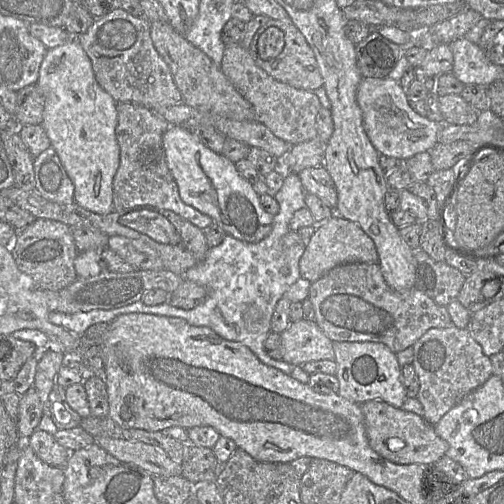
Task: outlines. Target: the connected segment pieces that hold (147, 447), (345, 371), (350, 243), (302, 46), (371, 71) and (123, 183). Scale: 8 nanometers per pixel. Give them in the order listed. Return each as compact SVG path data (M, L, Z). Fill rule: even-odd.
M109 437L94 438L95 443L116 459L135 465L149 474L180 476L181 464L171 460L153 445Z
M333 341L333 349L340 396L359 405L372 400L382 400L396 408L403 405L407 394L402 383L402 367L398 363L397 355L385 344Z
M334 215L316 227L316 231L300 259L300 274L302 278L312 283L338 265L347 263L374 264L378 261L375 244L362 228L350 220Z
M270 19L258 29L248 50L260 68L282 83L313 92L324 85L314 52L292 21Z
M373 30L356 44L355 51L357 66L363 78L385 78L396 66L402 47Z
M129 102L117 103L115 134L120 147L120 163L113 178L113 209L123 211L157 207L170 210L205 231L215 224L214 220L182 201L177 183L168 168L162 136L170 126L150 108Z

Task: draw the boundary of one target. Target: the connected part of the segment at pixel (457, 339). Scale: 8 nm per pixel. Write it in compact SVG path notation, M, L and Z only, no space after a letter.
M453 325L429 329L416 341L413 348L412 364L419 378L419 392L416 398L423 406L424 419L434 426L450 409L492 375L490 357L484 354L468 328Z

